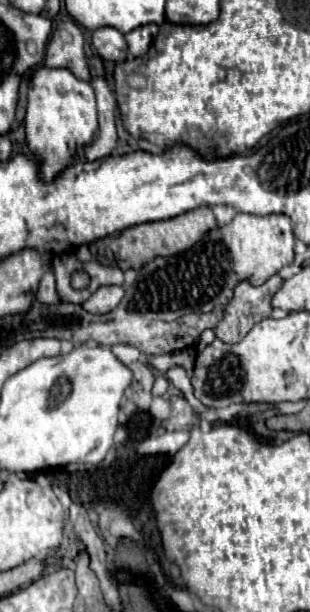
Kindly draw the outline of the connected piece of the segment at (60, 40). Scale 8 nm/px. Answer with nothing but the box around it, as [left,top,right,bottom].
[46,20,90,80]

